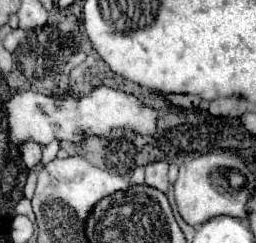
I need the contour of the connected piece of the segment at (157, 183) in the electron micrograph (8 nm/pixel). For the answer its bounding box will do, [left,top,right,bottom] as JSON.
[146,162,168,192]

